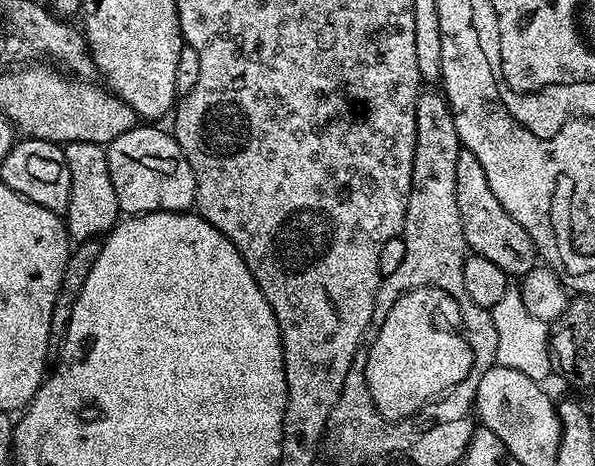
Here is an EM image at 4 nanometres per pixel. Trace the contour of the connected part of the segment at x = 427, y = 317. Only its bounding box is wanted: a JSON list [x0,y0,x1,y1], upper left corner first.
[364,286,473,421]

